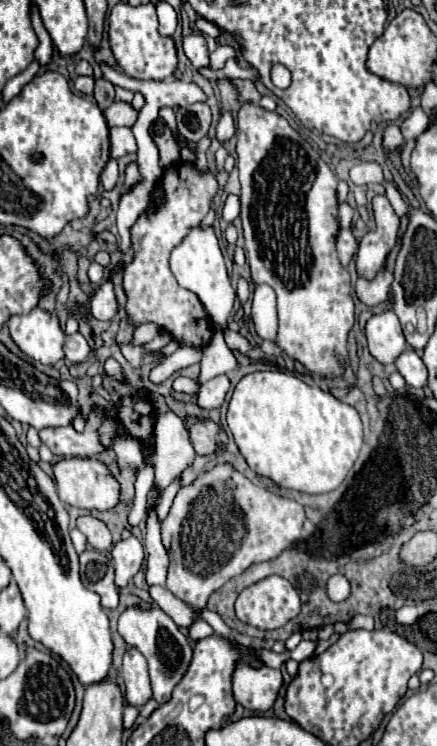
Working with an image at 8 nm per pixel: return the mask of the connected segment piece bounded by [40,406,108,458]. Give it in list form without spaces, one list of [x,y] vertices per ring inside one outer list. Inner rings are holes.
[[[94,406],[88,414],[84,432],[76,432],[74,426],[62,426],[62,428],[44,428],[40,430],[40,440],[62,458],[92,457],[108,448],[100,444],[100,436],[96,436],[96,428],[100,428],[100,412],[104,412],[102,406]]]

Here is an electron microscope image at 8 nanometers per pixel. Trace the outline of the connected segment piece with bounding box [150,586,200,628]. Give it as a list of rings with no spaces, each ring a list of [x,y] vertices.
[[[150,586],[150,596],[180,628],[190,628],[196,620],[200,620],[200,614],[196,608],[184,604],[164,586]]]

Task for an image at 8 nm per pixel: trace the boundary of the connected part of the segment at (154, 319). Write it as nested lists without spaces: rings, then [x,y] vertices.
[[[178,162],[164,170],[164,176],[156,183],[149,201],[159,199],[160,208],[151,215],[141,212],[131,228],[134,258],[124,270],[124,292],[126,292],[126,320],[136,328],[142,324],[156,324],[160,332],[166,332],[180,346],[204,348],[214,336],[214,324],[200,304],[200,298],[186,288],[180,288],[170,272],[168,256],[174,246],[182,242],[188,230],[204,220],[210,210],[210,200],[218,192],[216,178],[206,172],[204,176],[196,166]]]

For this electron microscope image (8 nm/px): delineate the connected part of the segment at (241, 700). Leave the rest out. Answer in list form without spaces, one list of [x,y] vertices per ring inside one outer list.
[[[238,660],[232,672],[232,690],[236,704],[254,712],[272,708],[276,694],[282,686],[282,674],[274,668],[252,668],[248,662]]]

